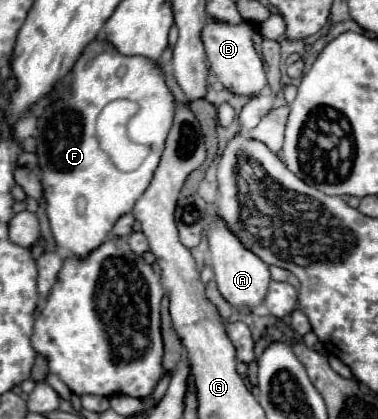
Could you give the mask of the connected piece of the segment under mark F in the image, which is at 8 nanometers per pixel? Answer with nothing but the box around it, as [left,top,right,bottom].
[36,38,176,256]

